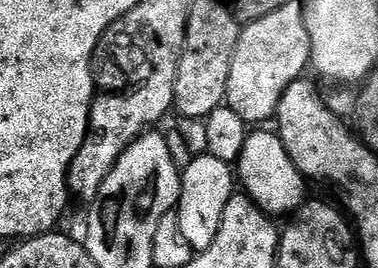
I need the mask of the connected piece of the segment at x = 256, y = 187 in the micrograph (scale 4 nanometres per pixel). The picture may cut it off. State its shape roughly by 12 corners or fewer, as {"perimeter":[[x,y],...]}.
{"perimeter":[[249,132],[243,192],[280,219],[305,204],[305,174],[272,133]]}

